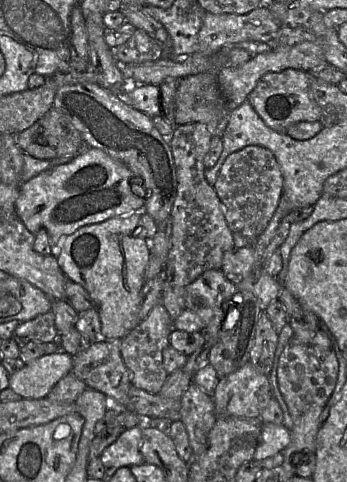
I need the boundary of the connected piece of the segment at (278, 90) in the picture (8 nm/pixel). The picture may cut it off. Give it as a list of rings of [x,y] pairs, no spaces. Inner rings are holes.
[[[292,68],[266,73],[257,82],[248,99],[268,127],[287,133],[287,129],[298,122],[320,121],[321,109],[310,95],[313,77],[313,73]]]

